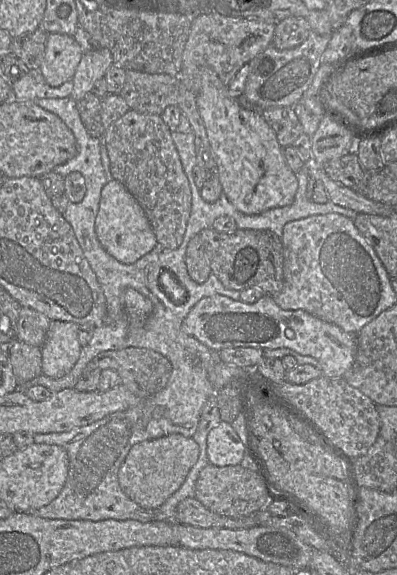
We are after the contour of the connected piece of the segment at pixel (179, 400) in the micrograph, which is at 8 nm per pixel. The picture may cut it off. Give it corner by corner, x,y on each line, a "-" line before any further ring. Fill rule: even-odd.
70,96
65,98
37,98
35,101
40,107
59,116
73,132
76,139
78,146
76,156
56,166
54,171
63,177
77,171
85,179
86,194
83,200
78,203
70,202
63,213
63,217
72,226
79,245
97,276
106,298
107,315
104,323
95,328
89,343
81,348
78,361
66,376
54,379
41,374
31,380
26,387
41,385
52,393
74,388
84,373
87,364
95,356
101,352
121,350
128,347
147,348
162,354
171,362
172,373
164,389
148,398
141,399
133,407
114,412
96,422
68,432
34,435
34,443
58,445
66,450
69,459
68,476
63,489
54,500
36,510
34,514
41,518
63,520
101,521
115,519
137,520
142,523
171,521
174,505
180,502
186,494
190,493
197,473
204,462
204,451
199,454
196,464
191,468
182,486
163,505
156,509
146,509
132,501
120,488
118,471
130,448
137,443
170,434
181,434
187,438
192,438
198,427
202,408
207,400
215,394
215,390
207,378
206,369
213,362
221,362
217,355
218,351
211,350
195,337
187,334
182,329
182,324
193,306
204,297
224,295
233,300
240,300
240,297
236,290
225,288
213,273
201,284
191,279
185,263
185,254
189,241
202,230
211,228
214,221
221,216
231,217
238,229
267,230
282,237
284,226
295,220
314,215
336,213
354,221
358,213
336,205
331,201
325,204
317,204
310,200
307,197
309,165
296,173
298,190
295,200
290,206
273,208
257,215
246,215
239,212
223,193
216,202
207,203
202,199
200,189
197,188
194,181
193,170
197,165
194,134
173,131
171,137
179,154
184,173
189,181
192,197
191,213
183,242
175,250
166,249
157,243
151,252
134,264
122,264
104,250
95,231
101,191
108,182
101,163
100,138
95,138
87,132
77,109
77,102
-
127,288
134,288
149,298
153,304
151,315
141,327
130,326
124,312
123,293

